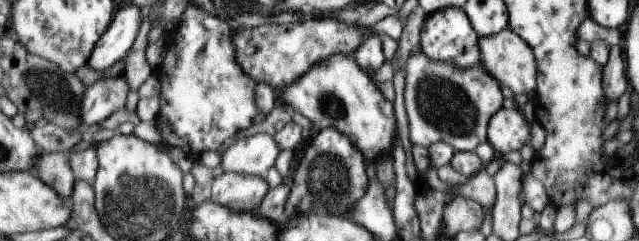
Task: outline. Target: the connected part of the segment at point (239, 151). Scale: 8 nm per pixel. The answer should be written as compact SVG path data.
M257 133L248 139L240 139L226 149L221 158L224 172L260 175L266 177L281 149L273 136Z

